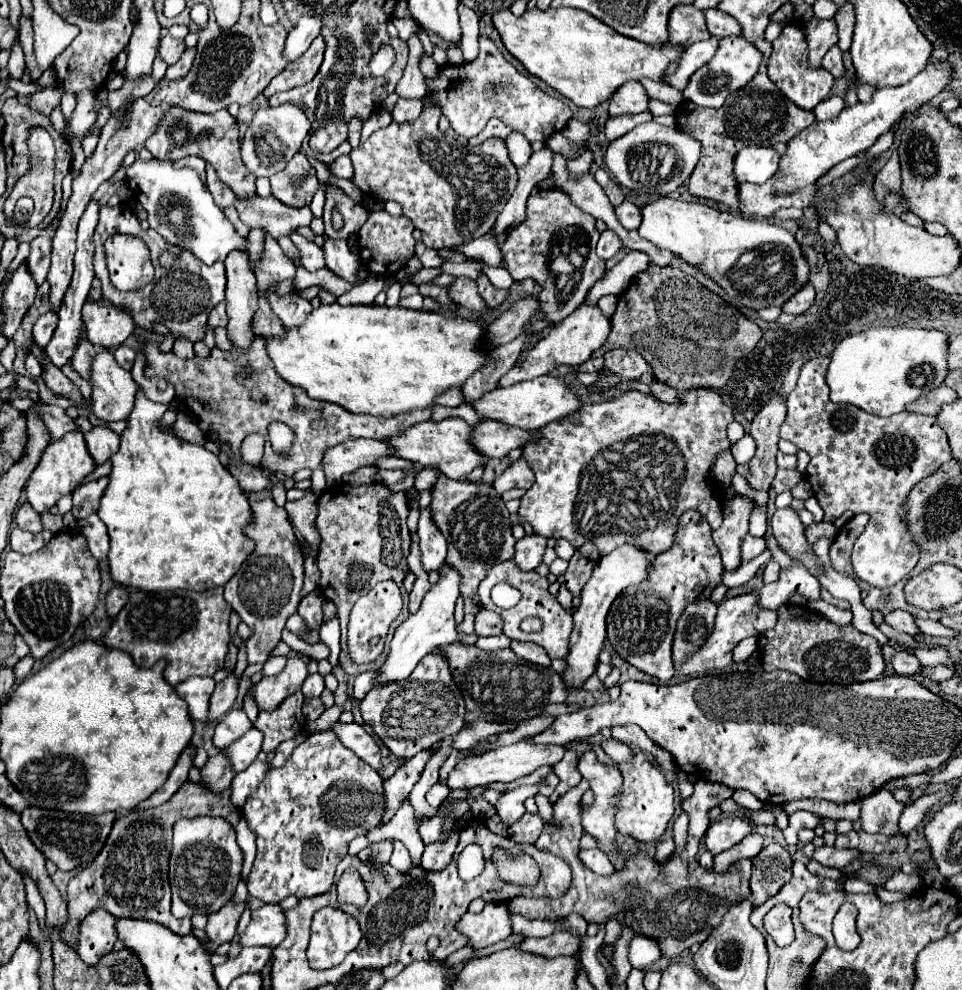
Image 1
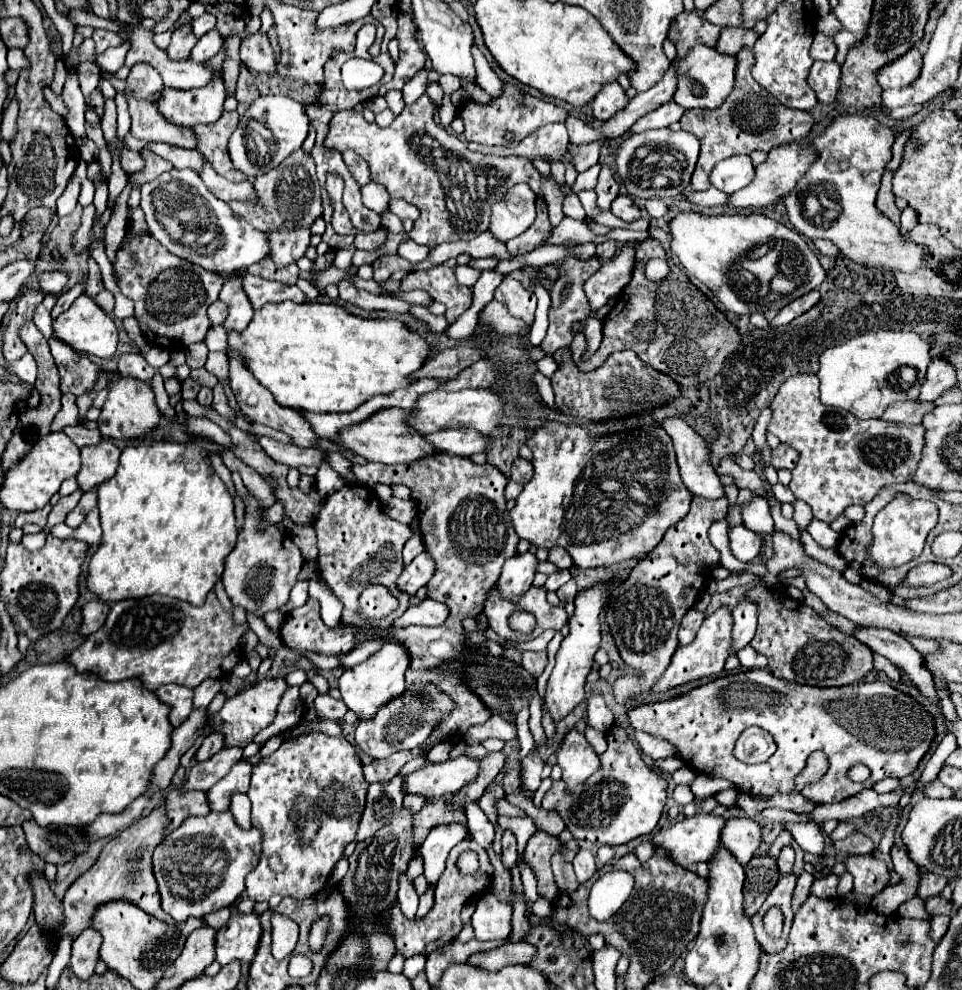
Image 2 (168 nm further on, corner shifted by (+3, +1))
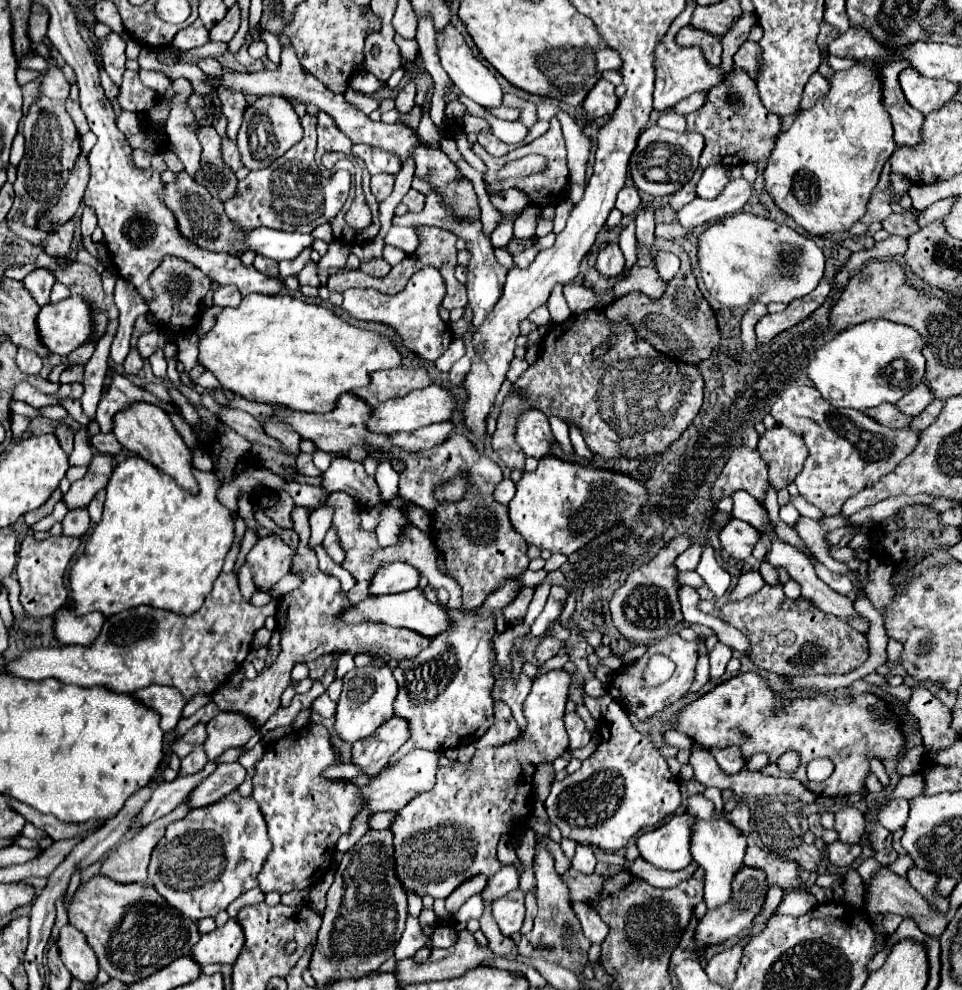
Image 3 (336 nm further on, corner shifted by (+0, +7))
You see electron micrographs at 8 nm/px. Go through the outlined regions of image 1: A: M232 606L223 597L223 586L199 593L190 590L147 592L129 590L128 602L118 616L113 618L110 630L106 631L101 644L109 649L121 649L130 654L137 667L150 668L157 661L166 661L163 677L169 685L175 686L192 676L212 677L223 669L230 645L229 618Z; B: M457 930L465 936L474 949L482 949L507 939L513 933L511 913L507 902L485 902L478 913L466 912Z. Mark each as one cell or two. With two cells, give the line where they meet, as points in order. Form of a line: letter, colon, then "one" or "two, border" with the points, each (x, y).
A: one
B: one

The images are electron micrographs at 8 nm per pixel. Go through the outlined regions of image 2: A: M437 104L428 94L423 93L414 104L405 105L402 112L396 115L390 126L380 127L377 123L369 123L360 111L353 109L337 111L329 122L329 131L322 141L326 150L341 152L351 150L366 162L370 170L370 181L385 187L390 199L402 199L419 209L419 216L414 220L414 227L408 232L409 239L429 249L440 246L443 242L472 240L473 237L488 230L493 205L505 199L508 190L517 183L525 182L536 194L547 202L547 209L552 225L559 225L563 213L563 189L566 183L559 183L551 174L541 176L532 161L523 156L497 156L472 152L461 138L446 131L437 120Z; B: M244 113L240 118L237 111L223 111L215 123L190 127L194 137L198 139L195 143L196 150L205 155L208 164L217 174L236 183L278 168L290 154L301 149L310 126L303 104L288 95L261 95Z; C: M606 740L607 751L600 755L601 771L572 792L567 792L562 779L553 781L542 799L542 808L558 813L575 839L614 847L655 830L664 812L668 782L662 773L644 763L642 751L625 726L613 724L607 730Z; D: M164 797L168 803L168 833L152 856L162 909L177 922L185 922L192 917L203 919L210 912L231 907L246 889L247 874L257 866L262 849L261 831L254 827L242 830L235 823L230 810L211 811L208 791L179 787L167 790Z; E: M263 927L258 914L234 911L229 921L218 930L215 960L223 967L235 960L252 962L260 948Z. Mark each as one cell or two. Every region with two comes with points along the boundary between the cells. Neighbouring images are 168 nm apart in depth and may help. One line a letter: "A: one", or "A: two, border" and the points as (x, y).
A: one
B: two, border (240, 118), (228, 139), (227, 148), (232, 163), (247, 176)
C: one
D: two, border (212, 811), (204, 815), (190, 815), (168, 833)
E: one

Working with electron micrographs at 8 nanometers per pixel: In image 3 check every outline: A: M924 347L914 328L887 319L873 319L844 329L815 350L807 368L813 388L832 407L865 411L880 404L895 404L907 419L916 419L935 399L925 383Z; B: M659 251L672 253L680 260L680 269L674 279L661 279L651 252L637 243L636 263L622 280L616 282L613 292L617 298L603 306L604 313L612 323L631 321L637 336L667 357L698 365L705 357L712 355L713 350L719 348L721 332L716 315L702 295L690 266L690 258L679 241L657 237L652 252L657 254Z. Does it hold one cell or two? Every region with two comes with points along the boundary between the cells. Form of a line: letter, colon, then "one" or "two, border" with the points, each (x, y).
A: two, border (922, 378), (919, 384), (910, 391), (907, 391), (895, 404)
B: two, border (669, 281), (665, 292), (658, 299), (650, 298), (635, 290), (617, 298)

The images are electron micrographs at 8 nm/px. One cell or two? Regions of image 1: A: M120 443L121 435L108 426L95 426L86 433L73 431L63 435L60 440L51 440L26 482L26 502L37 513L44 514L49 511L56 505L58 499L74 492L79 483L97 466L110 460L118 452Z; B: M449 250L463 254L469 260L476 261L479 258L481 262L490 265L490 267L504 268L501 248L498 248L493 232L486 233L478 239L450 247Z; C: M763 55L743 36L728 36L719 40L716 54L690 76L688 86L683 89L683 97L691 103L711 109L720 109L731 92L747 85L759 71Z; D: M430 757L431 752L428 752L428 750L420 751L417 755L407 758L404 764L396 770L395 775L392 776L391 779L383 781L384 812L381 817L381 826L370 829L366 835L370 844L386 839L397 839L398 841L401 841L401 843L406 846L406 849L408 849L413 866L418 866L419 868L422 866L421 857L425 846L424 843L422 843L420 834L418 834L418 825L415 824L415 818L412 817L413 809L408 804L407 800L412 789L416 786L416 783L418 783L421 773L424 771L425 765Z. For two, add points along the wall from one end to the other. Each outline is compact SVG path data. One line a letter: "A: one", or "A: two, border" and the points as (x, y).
A: two, border (83, 433), (87, 453), (96, 466)
B: one
C: one
D: two, border (406, 801), (397, 809), (389, 821), (381, 825)

